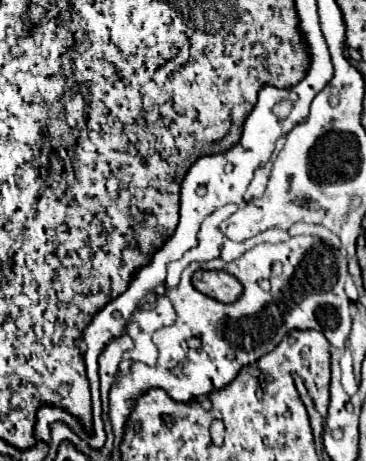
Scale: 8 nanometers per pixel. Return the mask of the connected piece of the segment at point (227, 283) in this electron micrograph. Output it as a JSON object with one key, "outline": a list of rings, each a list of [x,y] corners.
{"outline":[[[196,271],[192,283],[200,293],[222,303],[234,303],[244,291],[242,283],[226,271]]]}

